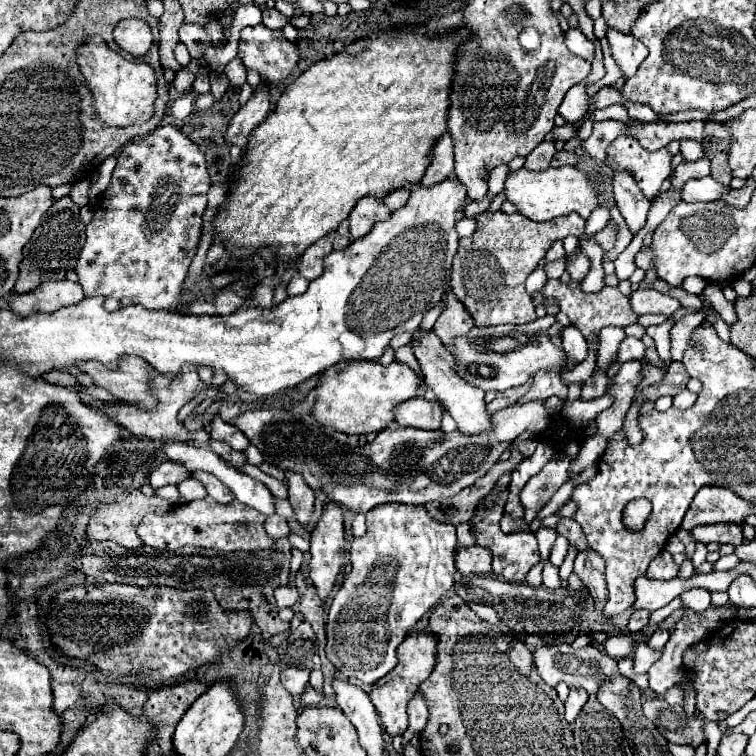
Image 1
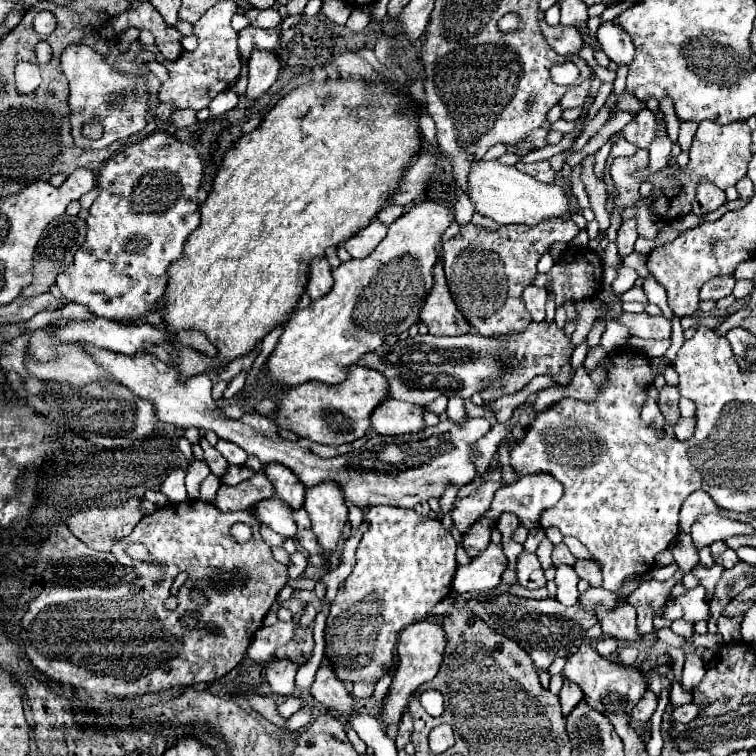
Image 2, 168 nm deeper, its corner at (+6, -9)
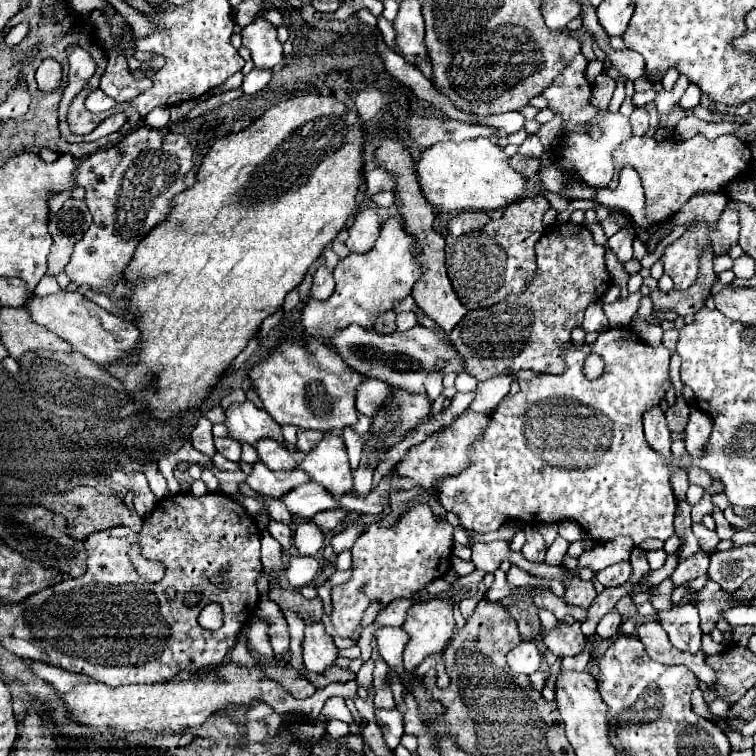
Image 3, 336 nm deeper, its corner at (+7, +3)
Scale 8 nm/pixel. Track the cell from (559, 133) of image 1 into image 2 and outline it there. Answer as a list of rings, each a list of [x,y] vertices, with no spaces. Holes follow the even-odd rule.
[[[537,128],[535,132],[531,132],[525,142],[531,142],[535,148],[543,148],[547,146],[547,130],[545,128]]]

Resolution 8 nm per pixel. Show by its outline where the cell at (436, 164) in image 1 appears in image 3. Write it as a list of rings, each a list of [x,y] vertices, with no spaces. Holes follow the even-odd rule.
[[[380,166],[366,174],[366,184],[368,184],[368,194],[396,188],[396,180],[392,180],[392,172],[384,172],[384,168]]]

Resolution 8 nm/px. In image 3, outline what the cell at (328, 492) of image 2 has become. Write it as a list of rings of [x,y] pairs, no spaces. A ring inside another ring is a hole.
[[[326,434],[324,440],[304,456],[300,468],[310,476],[312,482],[324,484],[324,488],[328,488],[336,500],[340,500],[344,492],[352,490],[348,454],[342,438],[336,434]]]

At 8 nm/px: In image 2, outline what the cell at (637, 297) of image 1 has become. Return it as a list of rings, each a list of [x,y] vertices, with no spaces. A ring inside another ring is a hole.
[[[715,276],[701,288],[701,300],[721,300],[733,292],[735,278],[733,276]]]

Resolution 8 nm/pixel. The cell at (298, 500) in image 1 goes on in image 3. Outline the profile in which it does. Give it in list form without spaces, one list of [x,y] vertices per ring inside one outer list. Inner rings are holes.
[[[260,440],[260,444],[256,444],[256,450],[258,450],[258,456],[260,460],[270,468],[270,470],[286,470],[286,472],[292,472],[292,468],[296,468],[296,460],[292,458],[292,454],[276,440]]]

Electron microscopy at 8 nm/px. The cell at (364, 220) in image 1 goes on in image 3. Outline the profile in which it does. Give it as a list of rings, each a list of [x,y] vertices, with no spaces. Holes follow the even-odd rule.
[[[366,208],[366,210],[362,210],[356,216],[354,224],[350,226],[346,246],[350,248],[350,252],[364,254],[364,252],[368,252],[374,246],[374,242],[378,240],[378,236],[380,236],[378,214],[376,214],[374,208]]]

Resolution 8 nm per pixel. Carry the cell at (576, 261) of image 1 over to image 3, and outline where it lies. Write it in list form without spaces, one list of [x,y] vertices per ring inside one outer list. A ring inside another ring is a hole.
[[[554,224],[546,228],[536,244],[536,276],[526,292],[508,296],[502,304],[468,312],[450,332],[452,344],[466,358],[466,372],[476,380],[490,380],[494,376],[512,376],[518,370],[534,370],[542,374],[564,372],[564,348],[570,344],[570,332],[582,324],[584,310],[590,302],[602,298],[610,286],[610,274],[604,264],[604,248],[592,240],[592,234],[582,224]]]

